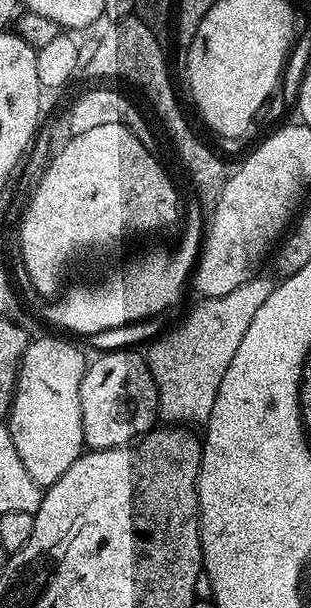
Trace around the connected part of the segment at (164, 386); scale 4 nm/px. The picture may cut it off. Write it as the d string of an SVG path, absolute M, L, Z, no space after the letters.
M254 276L248 282L239 284L235 292L227 292L227 296L201 298L198 306L178 326L171 327L162 338L157 338L150 344L147 361L157 389L157 413L162 423L197 428L209 421L211 408L215 408L215 396L219 396L219 384L223 384L227 367L235 357L235 351L239 349L239 343L247 333L251 320L255 320L255 312L263 308L263 300L271 296L274 285L274 279Z

